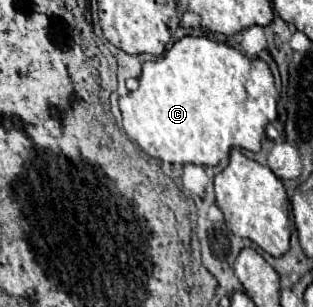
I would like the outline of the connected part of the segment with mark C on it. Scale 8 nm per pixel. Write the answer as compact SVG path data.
M185 36L177 40L163 58L143 64L139 88L121 96L119 108L127 136L135 140L145 154L171 164L217 166L233 148L245 148L251 152L261 150L265 126L278 117L278 98L273 74L265 62L259 58L247 58L239 50L205 36Z

